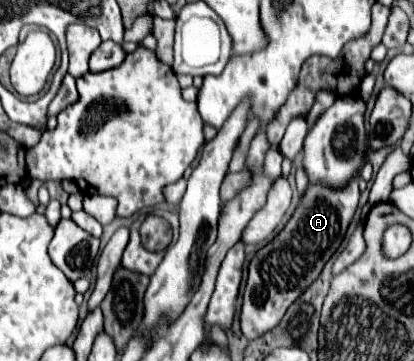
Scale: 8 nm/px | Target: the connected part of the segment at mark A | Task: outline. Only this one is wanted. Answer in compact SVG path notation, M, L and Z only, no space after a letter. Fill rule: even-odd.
M309 184L293 218L285 230L265 248L261 248L249 264L249 278L241 306L241 332L247 340L255 340L271 332L283 320L287 308L309 288L321 274L325 262L337 252L359 204L359 184L351 184L343 192L327 192Z

